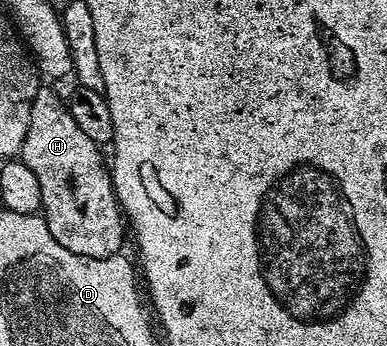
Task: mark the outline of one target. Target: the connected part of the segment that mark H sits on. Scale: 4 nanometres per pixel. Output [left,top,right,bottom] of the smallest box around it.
[20,86,124,258]

